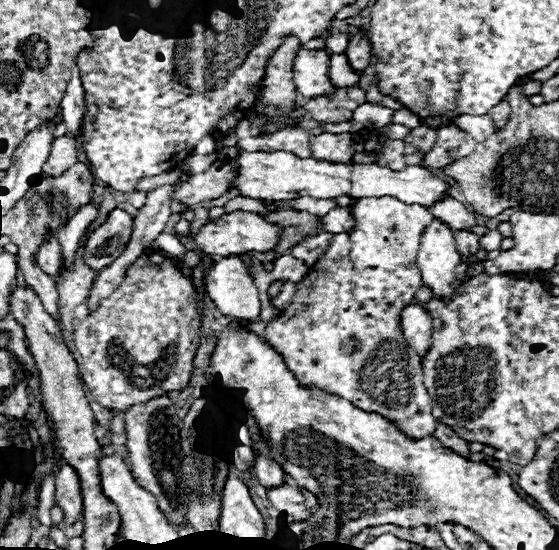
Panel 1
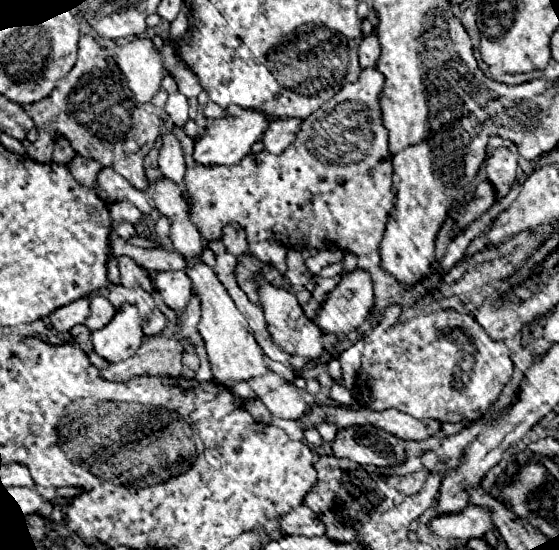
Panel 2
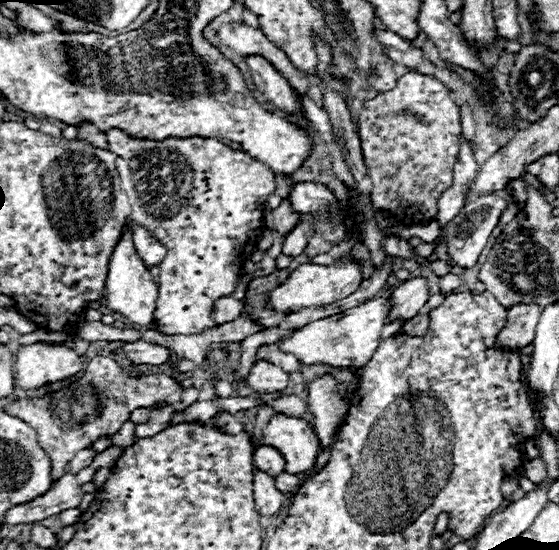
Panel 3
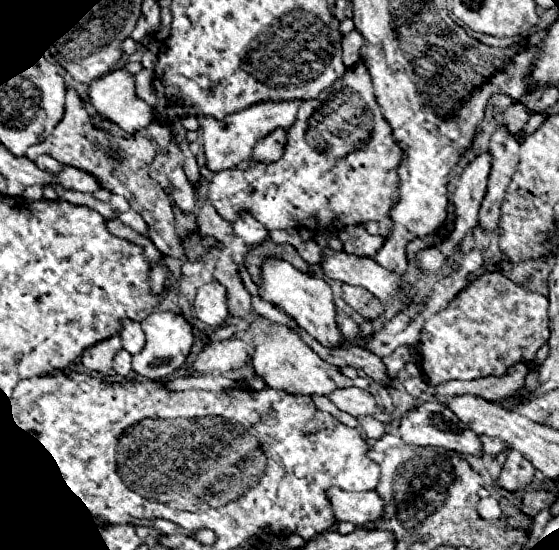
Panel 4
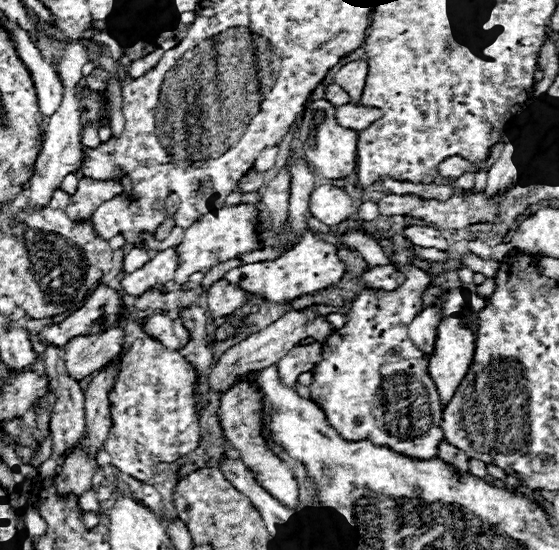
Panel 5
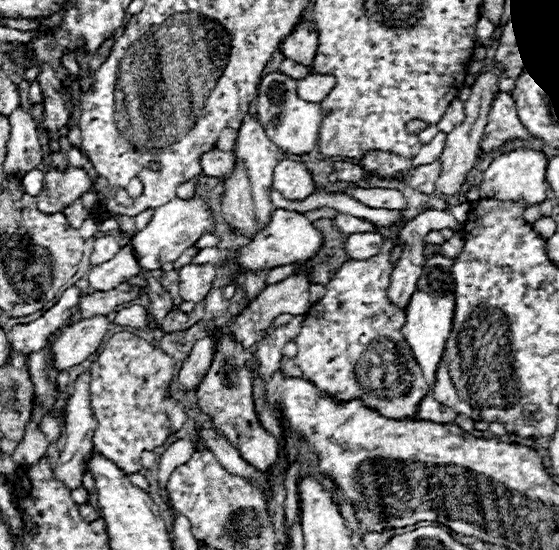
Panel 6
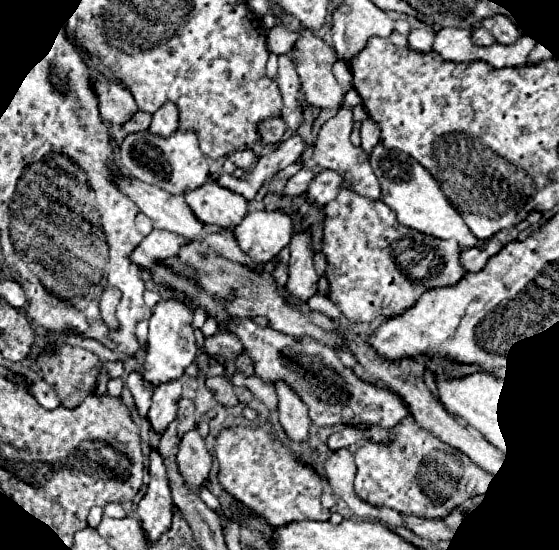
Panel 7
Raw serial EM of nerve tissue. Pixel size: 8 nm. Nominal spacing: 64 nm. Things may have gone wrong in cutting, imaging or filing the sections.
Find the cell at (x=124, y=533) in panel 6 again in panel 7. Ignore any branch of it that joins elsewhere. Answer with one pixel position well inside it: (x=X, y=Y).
(x=367, y=549)

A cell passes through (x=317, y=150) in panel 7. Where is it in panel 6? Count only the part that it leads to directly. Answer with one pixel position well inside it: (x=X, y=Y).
(x=412, y=235)

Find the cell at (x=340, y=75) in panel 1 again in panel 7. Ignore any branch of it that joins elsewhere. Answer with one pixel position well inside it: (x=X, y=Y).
(x=165, y=123)

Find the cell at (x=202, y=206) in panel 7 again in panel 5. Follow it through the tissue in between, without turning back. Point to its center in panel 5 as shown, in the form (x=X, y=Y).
(x=331, y=206)

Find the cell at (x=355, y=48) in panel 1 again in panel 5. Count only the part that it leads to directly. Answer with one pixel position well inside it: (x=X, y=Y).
(x=352, y=78)

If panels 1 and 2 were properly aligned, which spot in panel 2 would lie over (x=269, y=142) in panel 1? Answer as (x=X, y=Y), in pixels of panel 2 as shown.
(x=198, y=347)

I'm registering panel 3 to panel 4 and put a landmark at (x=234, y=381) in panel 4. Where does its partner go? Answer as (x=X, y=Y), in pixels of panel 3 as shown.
(x=349, y=389)

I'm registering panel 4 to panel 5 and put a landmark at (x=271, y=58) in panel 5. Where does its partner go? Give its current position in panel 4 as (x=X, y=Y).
(x=129, y=435)

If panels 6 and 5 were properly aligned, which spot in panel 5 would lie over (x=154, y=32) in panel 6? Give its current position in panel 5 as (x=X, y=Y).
(x=205, y=46)

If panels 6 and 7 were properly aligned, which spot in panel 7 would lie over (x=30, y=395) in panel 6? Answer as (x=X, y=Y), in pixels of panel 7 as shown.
(x=203, y=540)

